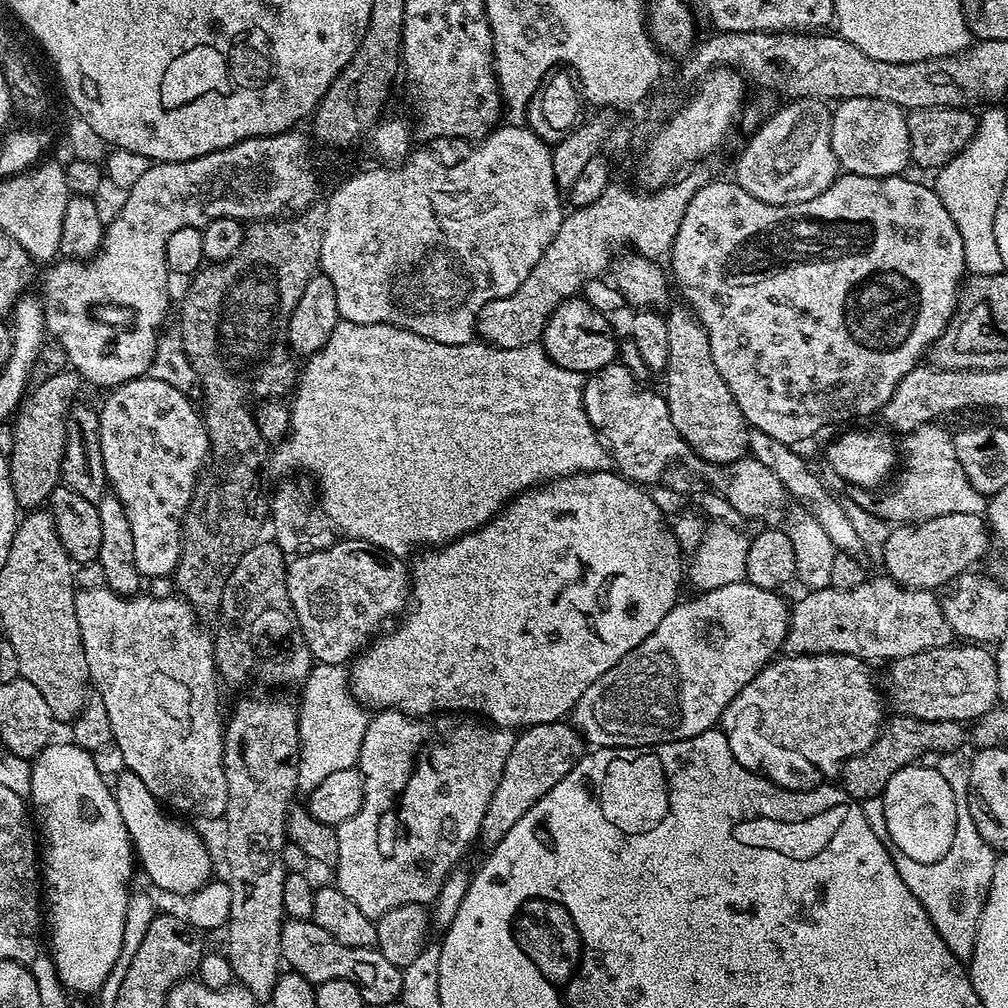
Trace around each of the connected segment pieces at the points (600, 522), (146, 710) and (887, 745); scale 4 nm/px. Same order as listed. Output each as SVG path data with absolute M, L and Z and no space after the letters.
M615 471L575 472L572 476L560 476L526 492L519 492L500 509L493 520L486 522L481 528L475 528L473 532L468 532L449 544L429 547L415 557L416 561L411 561L410 607L389 636L377 635L351 661L350 691L365 709L395 710L417 718L428 718L436 713L481 712L476 714L487 723L509 730L523 730L532 724L564 720L576 707L578 698L586 694L588 687L598 682L598 678L602 678L602 674L610 670L610 666L622 662L622 658L626 658L626 654L630 654L630 650L634 650L638 642L646 642L646 638L654 634L658 622L662 622L662 618L666 618L666 614L670 614L670 610L678 603L681 595L680 574L682 578L680 557L682 551L670 527L669 517L654 504L650 491Z
M107 586L98 590L80 590L76 594L76 613L78 614L78 626L82 634L82 642L86 650L86 666L88 678L98 700L105 704L106 716L110 718L110 730L114 748L120 751L124 759L123 767L127 771L138 774L142 782L146 782L146 790L154 794L161 804L169 809L180 812L192 812L193 817L213 816L223 817L228 801L228 787L226 786L226 774L224 773L224 726L225 721L220 720L220 688L222 681L216 671L216 653L214 640L202 625L196 624L198 617L192 611L192 605L185 602L179 595L172 596L144 596L137 594L131 598L120 596L111 592Z
M899 714L891 717L877 740L866 751L850 758L842 769L842 787L844 791L858 801L869 800L875 796L883 797L886 782L898 770L907 764L914 764L925 759L927 752L935 754L952 754L966 744L966 728L958 720L919 720Z

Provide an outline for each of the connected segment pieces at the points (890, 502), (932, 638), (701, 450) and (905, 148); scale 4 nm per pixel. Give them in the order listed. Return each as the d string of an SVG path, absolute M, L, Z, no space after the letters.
M932 421L916 427L903 437L902 452L906 454L904 478L902 484L873 504L872 510L879 517L894 524L914 526L942 514L982 514L987 509L987 497L975 490L966 477L966 470L954 448L953 435L941 426L941 423Z
M879 574L873 578L865 578L862 586L853 588L826 587L816 591L805 591L804 597L790 608L788 618L788 636L783 647L793 656L817 656L833 652L834 654L850 654L862 661L885 660L891 662L898 658L906 658L910 654L918 654L935 648L947 648L953 643L954 633L950 622L946 622L946 614L942 614L941 597L935 591L923 592L912 588L903 588L887 574Z
M669 307L666 312L666 330L670 338L670 358L662 379L668 385L662 388L668 402L674 430L695 450L697 456L712 464L729 464L742 458L749 451L748 432L750 425L745 420L730 386L726 386L714 358L710 354L709 339L706 338L700 319L691 308Z
M846 98L839 101L832 108L832 125L830 126L830 146L834 150L834 158L840 164L845 173L853 176L898 176L905 171L904 167L909 167L912 159L912 143L910 142L910 130L908 129L908 112L899 108L894 102L886 102L882 98Z

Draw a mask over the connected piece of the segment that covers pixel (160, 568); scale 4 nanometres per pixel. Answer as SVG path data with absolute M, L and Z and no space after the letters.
M150 375L140 376L137 380L131 380L125 384L120 384L116 388L111 389L107 393L108 396L104 400L104 405L99 405L100 414L100 445L102 446L102 462L106 470L106 478L108 479L108 488L111 495L116 496L122 502L122 506L126 510L126 518L130 518L130 531L134 533L134 566L138 566L141 577L148 576L168 576L171 577L178 566L178 558L180 557L180 542L182 539L182 521L188 503L192 500L192 492L196 488L196 482L200 478L200 473L205 467L206 461L210 456L208 447L208 431L204 425L203 415L191 404L189 397L183 392L179 392L172 386L168 386L165 382L160 382Z

